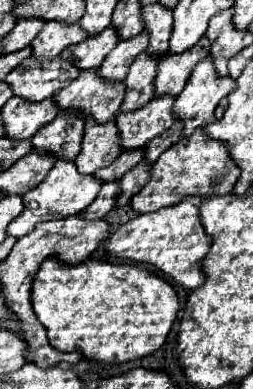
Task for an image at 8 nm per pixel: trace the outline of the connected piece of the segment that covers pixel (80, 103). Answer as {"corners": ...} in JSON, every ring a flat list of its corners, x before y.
{"corners":[[98,69,80,71,78,79,60,89,54,101,60,109,76,109,84,115,92,115,98,123,112,121,124,99,124,83,110,81,100,75]]}

